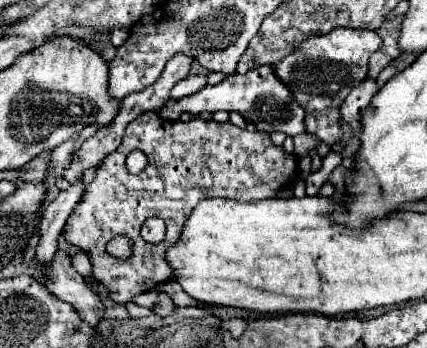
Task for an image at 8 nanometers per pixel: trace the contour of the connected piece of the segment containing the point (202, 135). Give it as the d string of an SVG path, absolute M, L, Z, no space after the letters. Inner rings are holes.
M145 112L127 126L119 148L99 164L85 196L67 218L63 230L65 240L83 250L91 260L93 272L85 276L85 282L91 288L95 288L95 284L105 286L113 302L127 304L135 296L171 280L165 250L177 242L185 218L203 198L223 196L237 202L275 198L275 194L285 184L293 182L295 176L295 156L287 154L281 146L275 146L265 132L249 132L231 122L219 124L199 116L189 122L163 120L157 118L155 112ZM133 148L139 148L149 156L149 166L137 176L129 174L125 168L125 158ZM151 216L159 216L167 224L165 240L159 244L149 244L139 234L141 224ZM121 234L135 242L129 260L119 260L105 250L107 242Z

